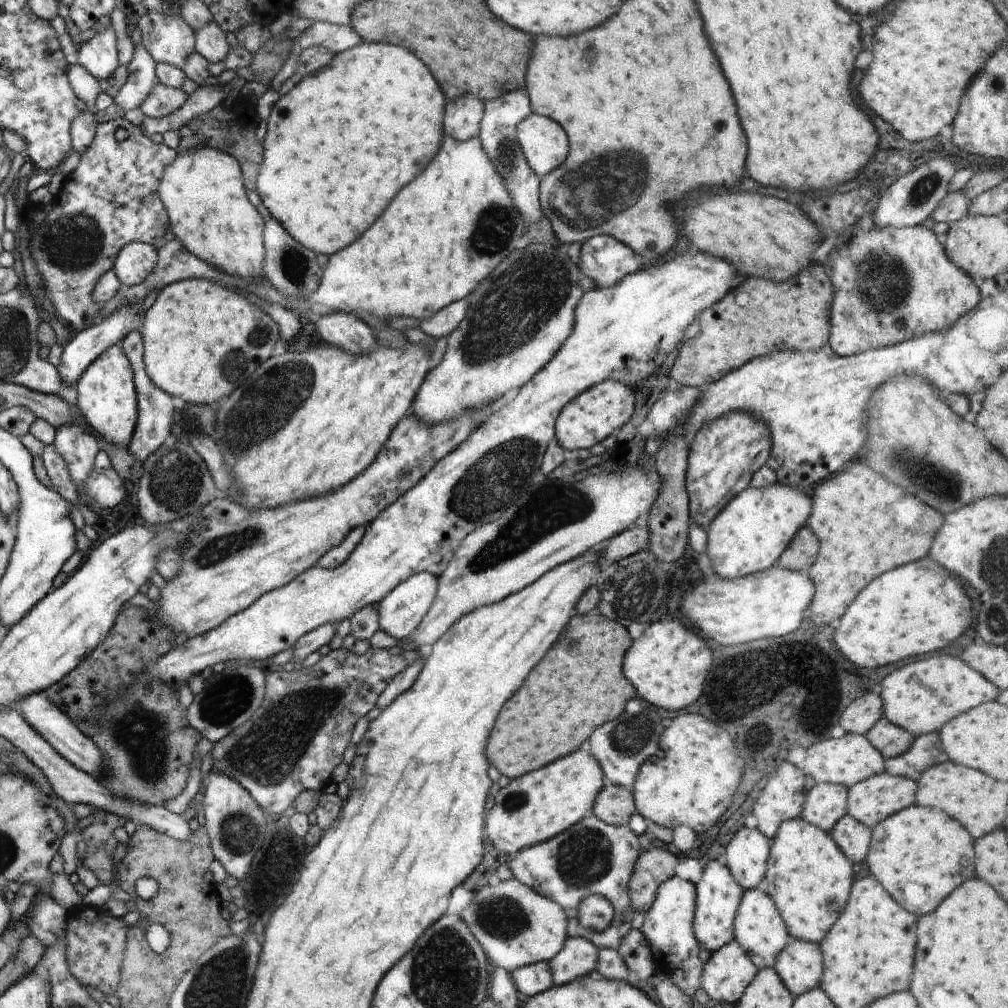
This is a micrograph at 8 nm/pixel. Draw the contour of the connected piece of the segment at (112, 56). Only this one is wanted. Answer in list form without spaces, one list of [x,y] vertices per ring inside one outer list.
[[[112,25],[104,28],[100,34],[94,34],[90,40],[82,43],[78,51],[78,64],[83,66],[99,81],[110,78],[118,68],[116,52],[116,32]]]

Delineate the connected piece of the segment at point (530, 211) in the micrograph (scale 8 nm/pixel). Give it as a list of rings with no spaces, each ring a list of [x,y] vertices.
[[[521,90],[507,92],[494,100],[487,100],[484,105],[482,120],[480,121],[479,139],[486,156],[492,161],[496,172],[502,176],[504,186],[514,202],[514,208],[524,218],[524,226],[530,228],[532,224],[540,222],[545,217],[539,200],[540,178],[528,166],[528,162],[518,144],[516,128],[518,124],[532,114],[529,96]]]

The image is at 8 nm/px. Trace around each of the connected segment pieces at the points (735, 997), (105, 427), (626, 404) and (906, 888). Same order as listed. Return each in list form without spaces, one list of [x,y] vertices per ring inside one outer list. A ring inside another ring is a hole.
[[[732,940],[704,963],[701,987],[712,1000],[736,1006],[756,974],[758,969],[747,952]]]
[[[121,343],[110,346],[86,368],[75,384],[78,394],[76,404],[86,423],[100,438],[122,450],[127,450],[134,438],[135,427],[138,426],[139,398],[138,390],[135,388],[134,369],[120,346]]]
[[[606,379],[591,386],[562,408],[555,422],[555,439],[564,450],[588,450],[608,438],[614,430],[624,426],[634,414],[634,406],[634,387]]]
[[[909,806],[892,816],[888,816],[871,829],[871,843],[867,854],[867,864],[871,875],[888,891],[888,894],[902,906],[906,902],[912,914],[932,912],[954,888],[975,874],[975,850],[973,839],[961,824],[937,808]]]

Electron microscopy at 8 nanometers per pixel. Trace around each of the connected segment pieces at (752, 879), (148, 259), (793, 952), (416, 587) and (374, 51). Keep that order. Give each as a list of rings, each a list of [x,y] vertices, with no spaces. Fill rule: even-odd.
[[[739,828],[726,847],[727,867],[744,890],[754,890],[766,874],[771,840],[757,828]]]
[[[132,242],[120,252],[113,268],[122,285],[136,286],[148,280],[158,262],[157,250],[151,244]]]
[[[793,938],[773,968],[794,997],[818,988],[824,972],[821,944]]]
[[[419,572],[410,576],[406,582],[395,586],[380,602],[378,626],[388,636],[402,641],[418,628],[420,621],[432,606],[437,591],[437,577],[429,572]]]
[[[362,42],[354,48],[335,53],[326,68],[305,75],[287,94],[281,95],[267,118],[267,132],[261,150],[262,166],[258,170],[256,179],[256,189],[262,204],[266,206],[271,216],[278,220],[280,226],[304,248],[330,257],[335,252],[356,242],[384,212],[384,208],[394,198],[394,194],[404,184],[408,184],[428,164],[428,160],[432,160],[432,156],[438,152],[444,140],[445,106],[446,96],[440,90],[438,82],[432,78],[428,68],[412,52],[408,52],[407,48],[390,43]]]

